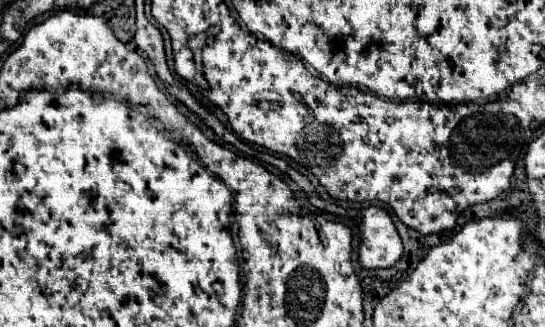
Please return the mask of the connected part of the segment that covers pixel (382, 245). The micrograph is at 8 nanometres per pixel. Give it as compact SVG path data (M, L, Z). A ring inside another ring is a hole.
M378 206L360 212L358 260L366 270L392 268L402 256L402 240L390 214Z

